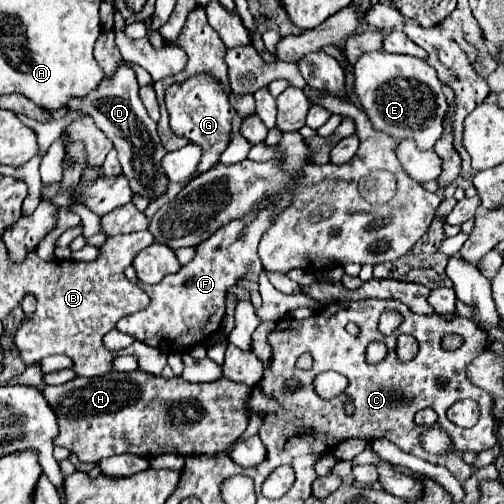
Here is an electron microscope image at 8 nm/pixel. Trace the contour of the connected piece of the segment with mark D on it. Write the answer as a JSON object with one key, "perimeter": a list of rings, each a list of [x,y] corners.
{"perimeter":[[[118,68],[112,76],[106,76],[90,94],[82,98],[72,96],[68,100],[68,110],[84,112],[98,124],[98,128],[102,128],[106,136],[110,136],[114,148],[118,150],[118,160],[122,164],[124,176],[130,182],[132,192],[142,194],[146,198],[156,198],[166,192],[168,184],[160,168],[160,160],[166,154],[166,150],[158,140],[156,122],[146,114],[146,108],[138,96],[138,88],[140,86],[136,82],[134,72],[130,68]]]}

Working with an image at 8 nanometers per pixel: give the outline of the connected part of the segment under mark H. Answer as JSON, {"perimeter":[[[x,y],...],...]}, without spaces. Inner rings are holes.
{"perimeter":[[[134,370],[134,372],[106,372],[104,376],[94,378],[74,378],[60,386],[42,386],[46,402],[58,418],[58,436],[54,438],[56,446],[64,446],[74,452],[80,462],[98,462],[114,455],[138,454],[145,458],[173,453],[180,456],[192,454],[218,454],[226,450],[232,440],[236,440],[248,426],[250,410],[250,386],[220,378],[216,382],[192,384],[182,378],[156,378],[152,374]]]}

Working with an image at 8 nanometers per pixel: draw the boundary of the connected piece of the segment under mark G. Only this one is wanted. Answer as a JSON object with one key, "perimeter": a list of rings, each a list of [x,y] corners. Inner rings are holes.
{"perimeter":[[[198,74],[194,78],[188,78],[182,84],[172,84],[166,90],[166,108],[170,114],[170,128],[176,136],[186,138],[190,144],[196,144],[202,148],[202,160],[198,164],[198,176],[206,170],[210,170],[214,164],[218,164],[220,154],[226,150],[232,138],[232,118],[234,110],[230,108],[226,94],[222,92],[222,86],[212,80],[206,74]]]}

